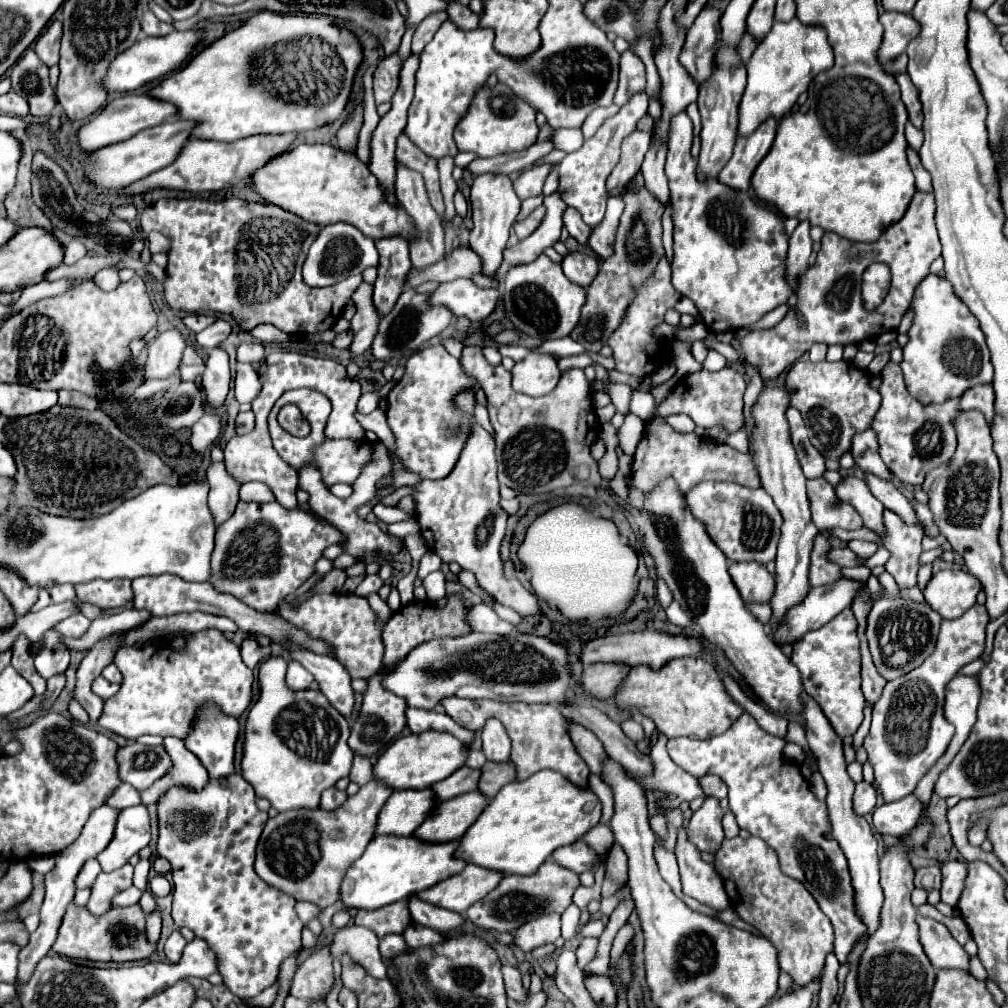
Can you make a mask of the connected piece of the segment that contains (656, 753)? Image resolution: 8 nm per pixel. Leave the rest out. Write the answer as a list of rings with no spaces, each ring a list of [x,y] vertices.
[[[659,736],[659,742],[653,744],[651,748],[651,760],[653,760],[653,776],[647,780],[645,778],[635,778],[633,774],[627,772],[627,776],[631,780],[635,780],[645,792],[647,790],[655,790],[655,792],[675,792],[679,796],[679,800],[693,800],[695,796],[701,796],[705,798],[705,794],[701,792],[699,784],[697,784],[697,778],[693,778],[691,774],[687,772],[681,772],[679,766],[673,764],[673,760],[669,758],[667,750],[665,750],[665,744],[667,744],[667,738],[665,736]]]

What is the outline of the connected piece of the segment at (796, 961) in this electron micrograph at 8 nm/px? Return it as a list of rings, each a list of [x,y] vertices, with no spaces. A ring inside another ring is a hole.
[[[741,836],[725,838],[723,846],[715,852],[713,866],[717,874],[723,876],[725,892],[731,904],[737,906],[737,914],[777,946],[781,970],[793,976],[799,986],[813,982],[823,970],[827,952],[833,950],[831,922],[823,916],[807,888],[781,872],[775,850],[755,836],[747,840]]]

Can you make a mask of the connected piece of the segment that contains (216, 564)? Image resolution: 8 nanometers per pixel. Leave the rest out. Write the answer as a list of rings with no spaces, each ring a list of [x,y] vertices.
[[[239,502],[233,516],[217,528],[215,552],[211,556],[213,576],[209,582],[215,586],[215,590],[233,594],[255,610],[271,612],[287,594],[295,592],[313,574],[313,566],[321,558],[323,548],[331,544],[339,544],[341,540],[343,538],[335,528],[331,528],[327,522],[319,520],[317,516],[305,510],[299,508],[287,510],[277,502],[267,502],[267,504]]]

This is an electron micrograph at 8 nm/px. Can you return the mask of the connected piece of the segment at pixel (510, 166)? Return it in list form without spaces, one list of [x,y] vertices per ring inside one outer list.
[[[553,136],[541,142],[531,144],[525,150],[519,152],[511,152],[511,154],[503,154],[503,156],[495,156],[495,158],[477,158],[469,170],[473,174],[485,174],[485,172],[493,172],[493,174],[509,174],[509,172],[519,172],[527,166],[531,166],[533,162],[537,162],[539,158],[547,156],[553,150]]]

